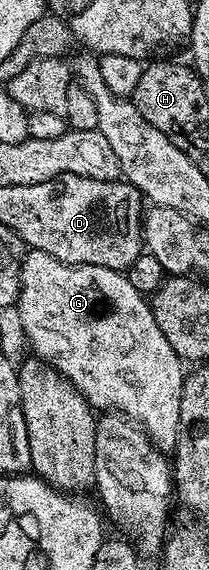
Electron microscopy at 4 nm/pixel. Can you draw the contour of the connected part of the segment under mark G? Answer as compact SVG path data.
M30 248L22 258L20 282L16 309L22 332L34 347L33 355L68 378L91 408L113 410L125 416L150 437L159 452L173 453L180 426L184 361L168 346L164 330L156 326L150 300L128 282L125 271L117 272L108 266L65 264L44 250Z

